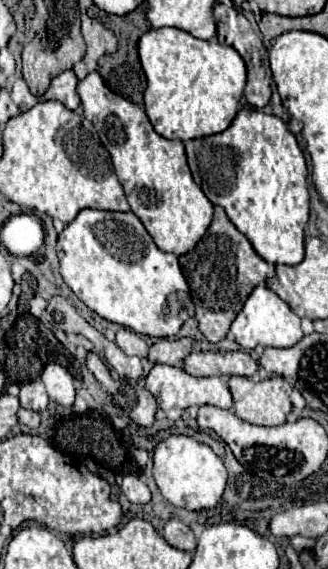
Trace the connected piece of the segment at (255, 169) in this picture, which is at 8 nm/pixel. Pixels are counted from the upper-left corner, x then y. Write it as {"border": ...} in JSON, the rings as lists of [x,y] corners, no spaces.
{"border":[[[240,109],[226,131],[188,141],[186,155],[192,177],[204,195],[226,211],[264,261],[296,265],[304,259],[308,169],[296,137],[280,117],[260,109]]]}

